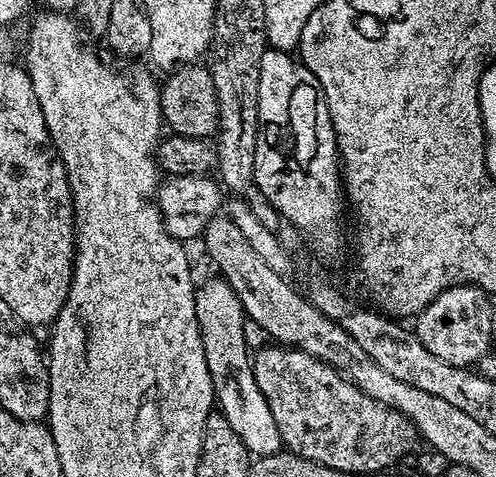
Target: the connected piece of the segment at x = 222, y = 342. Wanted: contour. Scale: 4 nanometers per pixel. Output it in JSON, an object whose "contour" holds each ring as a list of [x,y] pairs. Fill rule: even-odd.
{"contour":[[[213,276],[195,288],[194,302],[200,339],[204,343],[204,359],[208,359],[208,375],[212,375],[217,408],[224,419],[228,419],[228,427],[240,435],[244,447],[255,458],[281,453],[284,446],[280,427],[276,427],[276,419],[272,419],[272,411],[268,411],[268,399],[264,399],[264,391],[256,387],[252,351],[246,347],[246,312],[225,277]]]}

